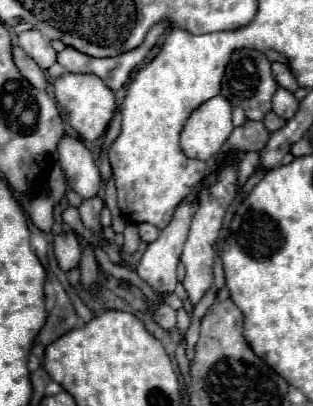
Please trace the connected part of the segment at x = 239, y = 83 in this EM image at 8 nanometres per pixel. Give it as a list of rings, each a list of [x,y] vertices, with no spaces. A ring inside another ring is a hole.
[[[240,48],[232,54],[232,58],[226,66],[226,74],[222,78],[222,96],[226,100],[230,100],[232,106],[244,108],[248,120],[262,120],[264,114],[270,112],[272,96],[276,90],[278,90],[278,84],[272,78],[270,62],[262,52],[252,50],[252,48]]]

